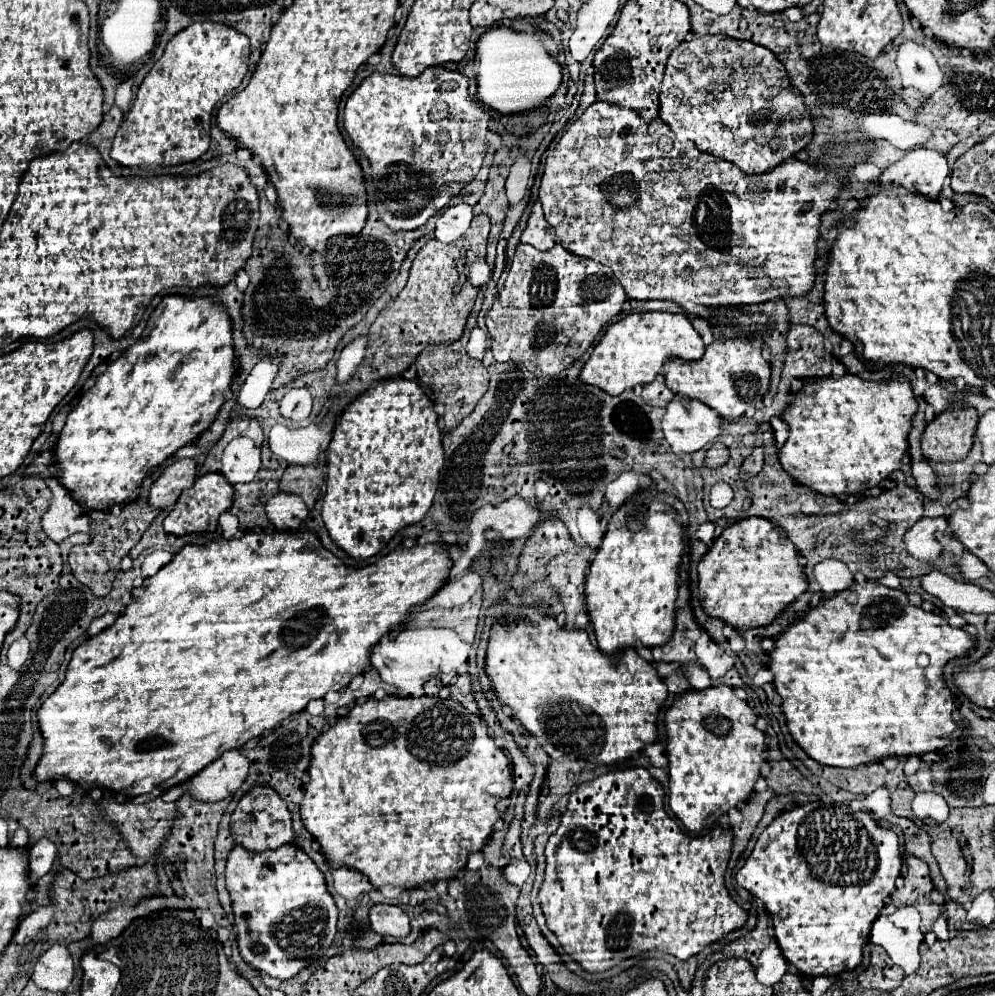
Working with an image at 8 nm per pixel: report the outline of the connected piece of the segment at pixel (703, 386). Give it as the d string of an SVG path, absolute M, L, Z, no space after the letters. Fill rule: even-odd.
M742 337L714 341L706 347L704 357L698 361L668 361L664 365L664 375L666 385L674 393L706 403L728 421L746 415L750 409L756 409L770 387L770 365L764 361L762 351Z

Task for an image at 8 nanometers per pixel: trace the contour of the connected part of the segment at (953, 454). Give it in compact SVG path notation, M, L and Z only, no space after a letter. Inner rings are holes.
M952 405L946 413L928 423L922 435L922 455L930 461L954 463L966 459L972 449L972 437L978 425L974 409L960 409Z

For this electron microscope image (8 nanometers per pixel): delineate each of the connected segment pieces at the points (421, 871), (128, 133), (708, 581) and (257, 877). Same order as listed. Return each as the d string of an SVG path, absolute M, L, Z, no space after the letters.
M384 697L384 699L366 699L362 705L354 705L346 717L338 719L326 733L320 733L312 745L312 761L308 767L310 781L304 787L302 799L302 821L310 835L320 843L320 849L326 861L338 869L348 867L356 869L368 877L368 881L380 889L382 885L404 885L408 889L420 887L424 883L436 883L444 879L454 879L460 869L466 867L468 855L480 851L486 845L486 839L492 833L494 823L500 819L496 811L496 803L506 799L512 793L512 769L510 759L504 755L500 747L494 745L494 739L488 735L488 725L468 709L464 709L458 701L438 699L438 697Z
M194 23L176 33L140 85L116 133L110 151L112 159L130 169L174 167L200 159L210 145L212 109L242 83L248 73L248 57L248 37L222 23Z
M748 517L724 529L724 533L714 541L710 551L698 565L700 573L700 603L702 609L716 619L730 623L736 631L746 631L754 627L768 627L792 601L808 591L808 581L804 569L798 563L798 549L792 545L784 529L762 517Z
M288 843L262 853L236 845L226 863L226 887L232 899L238 951L248 965L276 979L290 979L330 949L338 909L316 863Z

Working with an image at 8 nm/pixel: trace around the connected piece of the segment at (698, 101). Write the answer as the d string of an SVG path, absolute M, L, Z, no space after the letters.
M704 35L682 41L670 55L662 89L660 119L676 133L680 141L692 141L702 153L710 153L734 163L744 173L768 173L786 159L808 147L814 135L814 123L804 97L790 83L790 77L778 57L762 45L740 41L726 35Z

